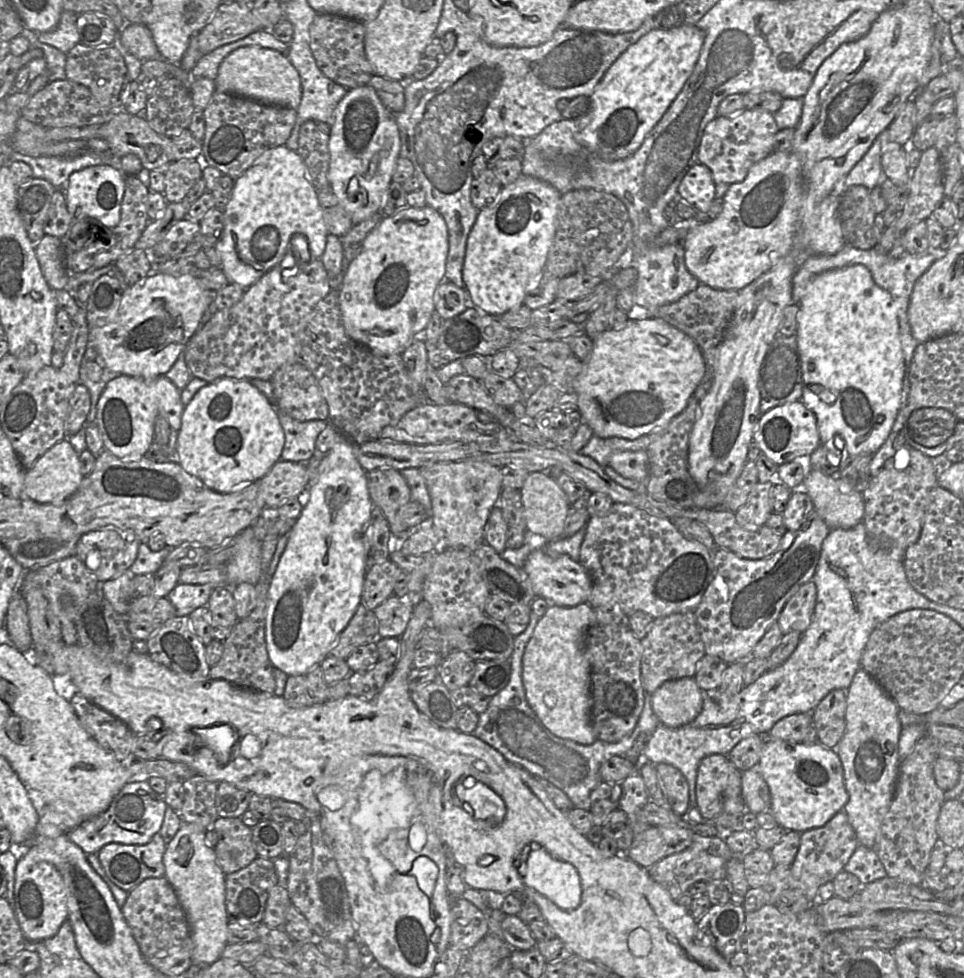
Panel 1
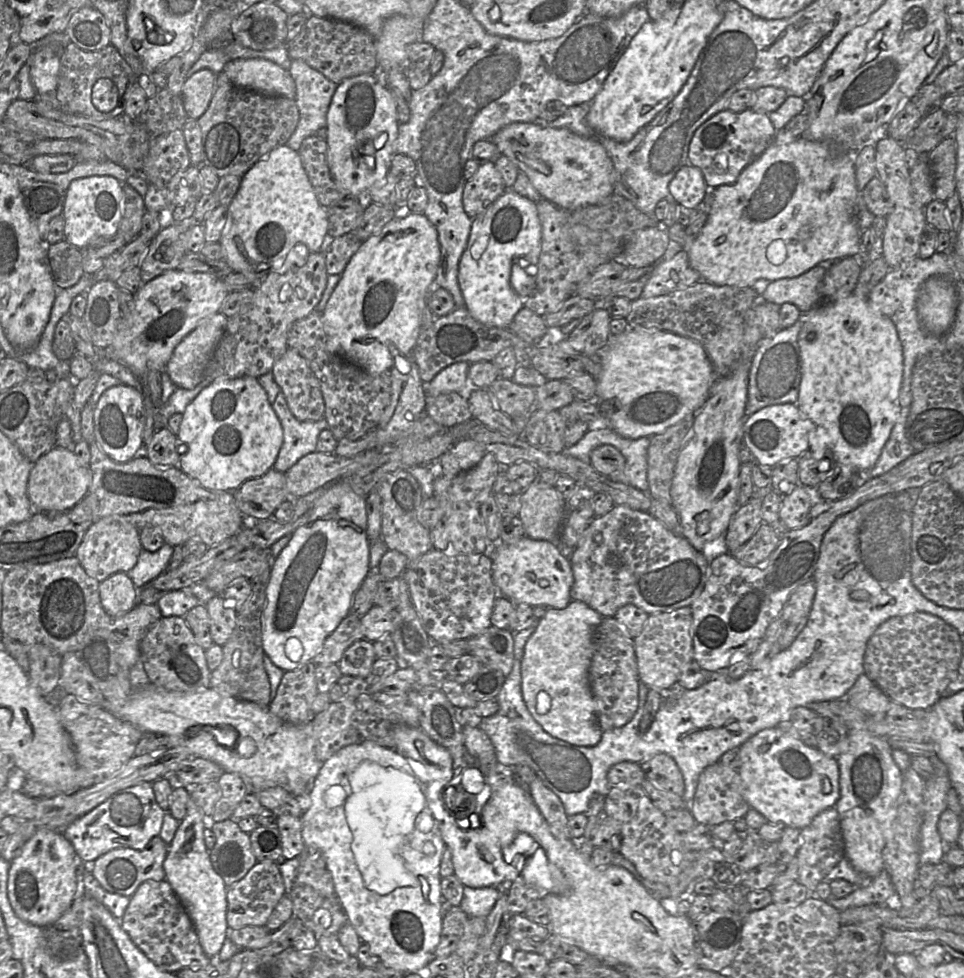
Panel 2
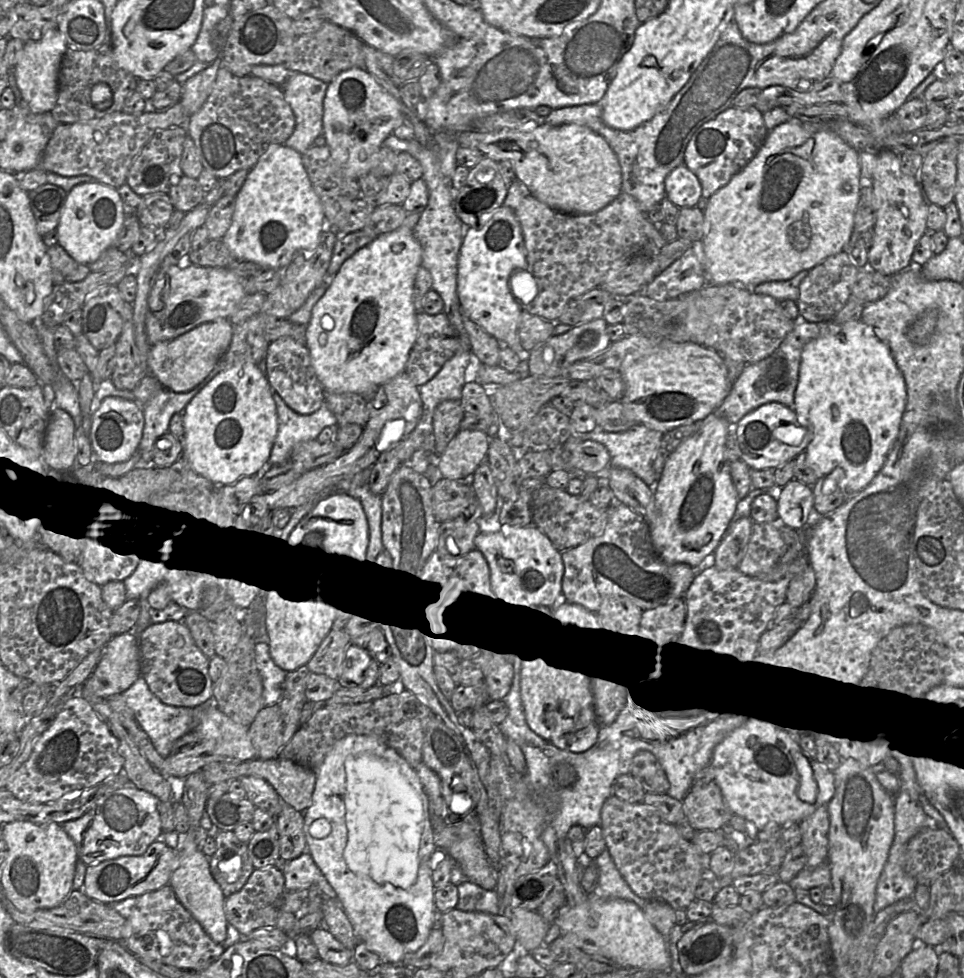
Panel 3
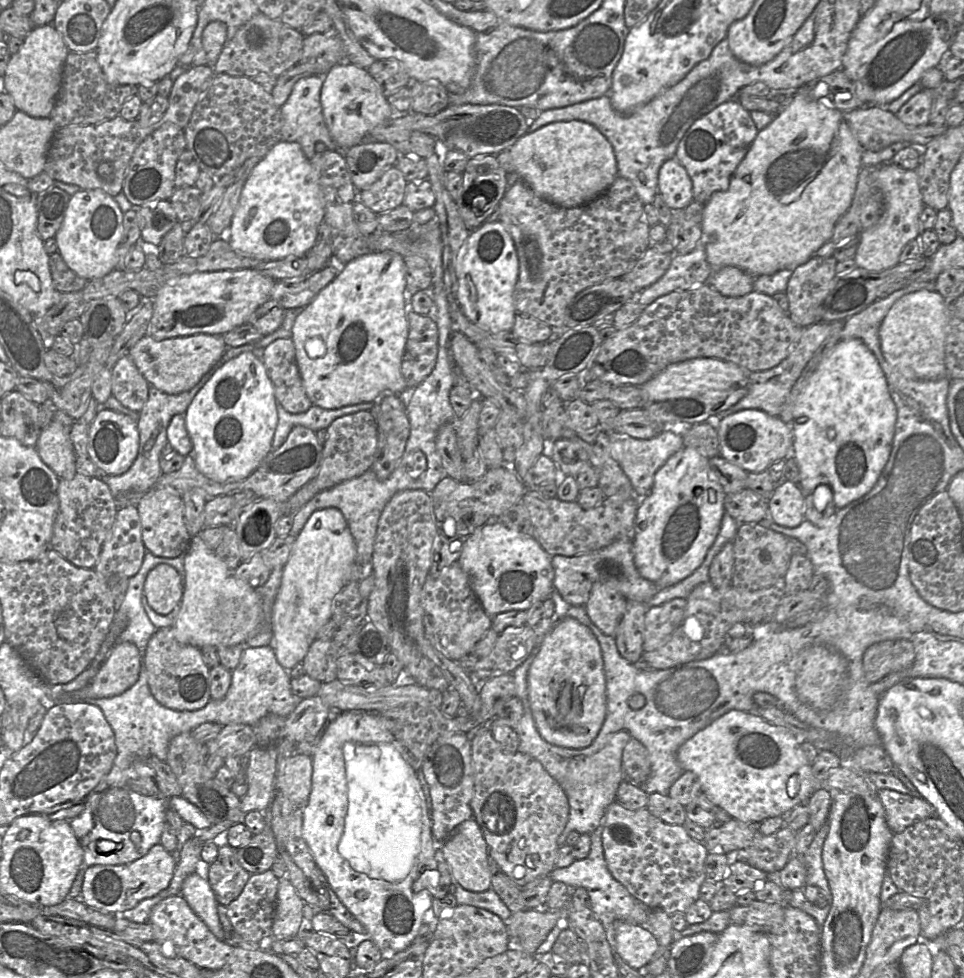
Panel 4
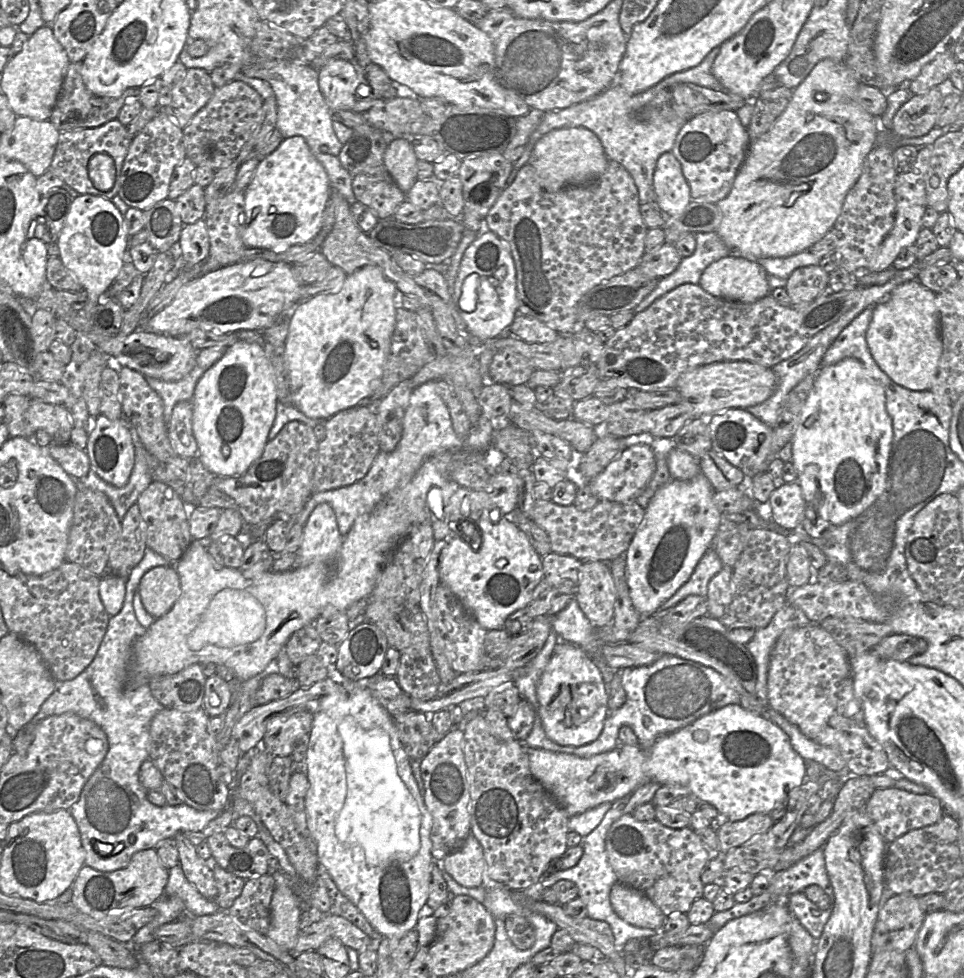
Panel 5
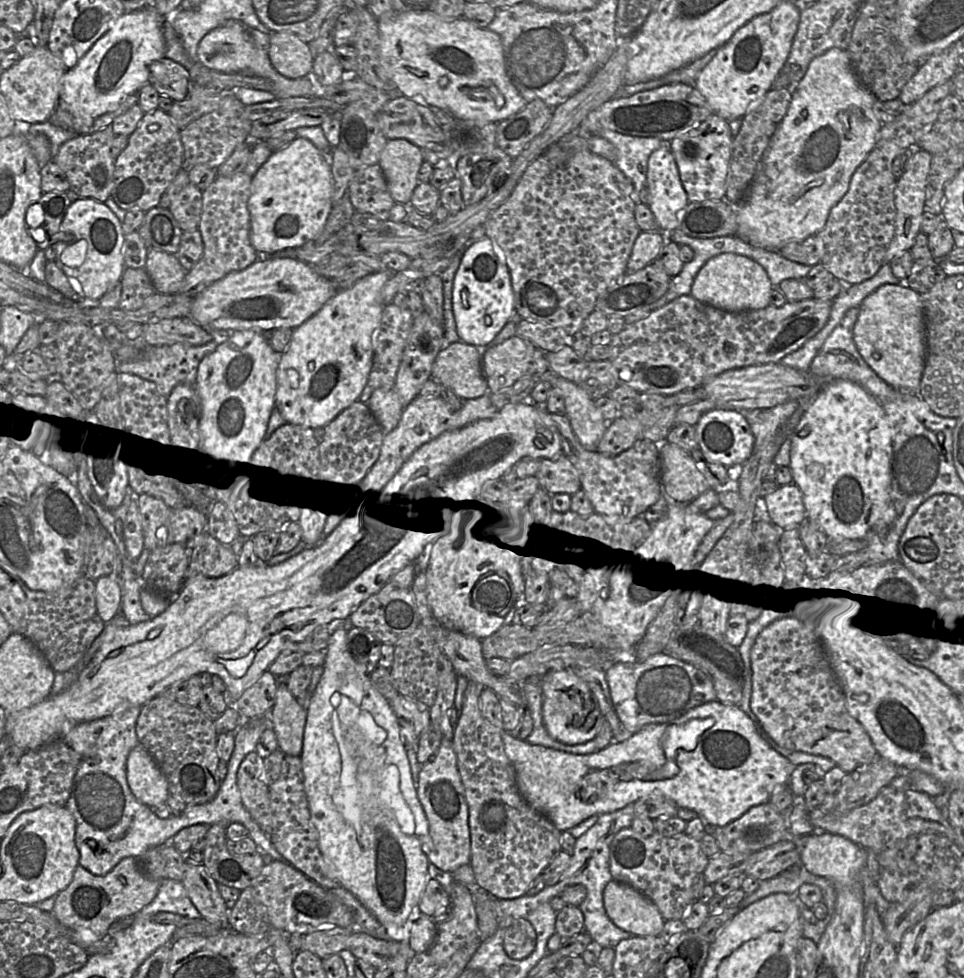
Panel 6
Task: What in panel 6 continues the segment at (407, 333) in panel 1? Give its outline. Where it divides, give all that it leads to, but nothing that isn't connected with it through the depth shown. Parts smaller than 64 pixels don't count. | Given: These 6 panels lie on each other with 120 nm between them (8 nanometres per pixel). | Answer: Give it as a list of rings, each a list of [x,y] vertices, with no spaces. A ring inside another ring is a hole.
[[[397,271],[370,273],[351,288],[338,290],[323,307],[293,329],[277,368],[275,407],[287,423],[325,427],[359,396],[367,382],[385,307],[382,288]]]

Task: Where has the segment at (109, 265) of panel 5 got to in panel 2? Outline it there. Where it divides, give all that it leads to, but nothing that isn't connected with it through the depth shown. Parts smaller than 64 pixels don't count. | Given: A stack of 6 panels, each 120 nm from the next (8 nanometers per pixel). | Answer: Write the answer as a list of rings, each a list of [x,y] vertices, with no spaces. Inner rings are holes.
[[[90,176],[73,180],[66,190],[62,216],[64,239],[80,250],[94,240],[111,239],[119,232],[122,218],[123,184],[111,176]]]

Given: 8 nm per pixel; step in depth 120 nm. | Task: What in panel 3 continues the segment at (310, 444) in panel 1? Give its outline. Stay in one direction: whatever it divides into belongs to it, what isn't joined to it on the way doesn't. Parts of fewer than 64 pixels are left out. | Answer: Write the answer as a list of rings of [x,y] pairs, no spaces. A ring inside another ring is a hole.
[[[273,392],[273,399],[278,415],[278,433],[269,461],[255,475],[259,478],[271,467],[287,462],[295,445],[316,440],[323,428],[337,424],[334,414],[325,403],[312,414],[300,415],[291,410],[276,392]]]

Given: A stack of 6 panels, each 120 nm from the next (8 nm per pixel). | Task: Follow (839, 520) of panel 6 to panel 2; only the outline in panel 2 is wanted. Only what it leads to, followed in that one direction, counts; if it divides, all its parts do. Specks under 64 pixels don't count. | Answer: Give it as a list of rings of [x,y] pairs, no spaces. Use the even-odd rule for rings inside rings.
[[[854,293],[821,303],[803,317],[804,325],[799,334],[801,383],[797,406],[814,423],[809,451],[818,462],[828,459],[838,466],[869,471],[880,457],[900,413],[903,350],[896,326],[889,317],[875,311],[868,298]]]

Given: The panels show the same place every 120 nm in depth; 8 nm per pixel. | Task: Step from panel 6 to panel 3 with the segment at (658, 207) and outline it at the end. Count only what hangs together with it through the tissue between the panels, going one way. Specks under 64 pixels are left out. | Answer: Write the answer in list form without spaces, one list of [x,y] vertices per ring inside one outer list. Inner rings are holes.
[[[684,164],[677,166],[665,178],[666,197],[678,208],[695,207],[702,198],[702,186],[697,176]]]

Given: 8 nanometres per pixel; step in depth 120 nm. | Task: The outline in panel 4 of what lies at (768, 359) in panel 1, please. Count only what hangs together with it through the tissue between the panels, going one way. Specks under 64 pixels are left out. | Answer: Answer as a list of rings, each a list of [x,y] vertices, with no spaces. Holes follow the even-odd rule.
[[[818,322],[803,328],[801,330],[800,338],[784,360],[769,370],[751,373],[747,394],[735,405],[716,414],[715,416],[710,417],[705,422],[710,423],[710,425],[716,429],[724,417],[744,409],[758,409],[764,411],[770,416],[778,417],[793,385],[801,375],[808,362],[818,351],[818,347],[826,340],[829,333],[830,323],[828,322]]]

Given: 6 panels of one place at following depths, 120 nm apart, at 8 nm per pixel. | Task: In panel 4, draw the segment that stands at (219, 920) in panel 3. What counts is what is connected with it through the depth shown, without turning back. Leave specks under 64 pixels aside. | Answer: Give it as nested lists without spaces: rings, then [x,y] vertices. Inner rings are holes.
[[[197,873],[189,875],[182,884],[180,895],[186,900],[192,911],[205,923],[212,934],[220,941],[226,941],[227,933],[223,929],[218,905],[208,879]]]

